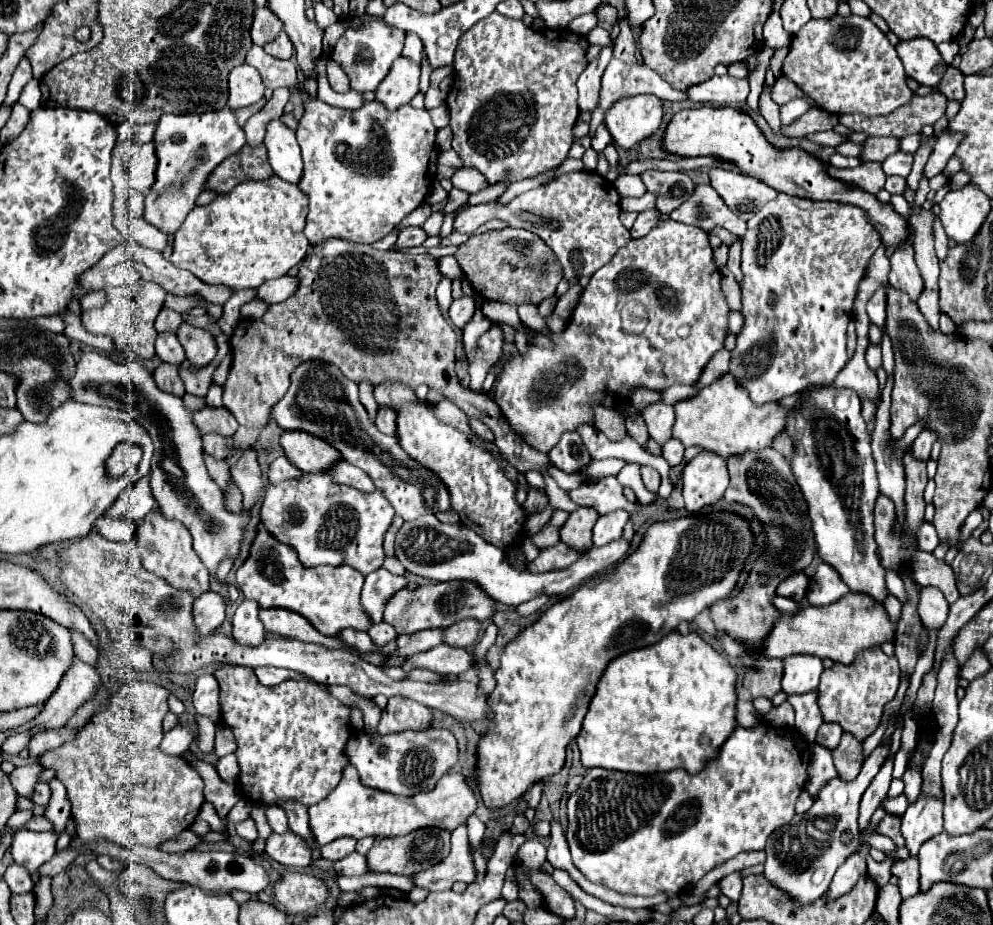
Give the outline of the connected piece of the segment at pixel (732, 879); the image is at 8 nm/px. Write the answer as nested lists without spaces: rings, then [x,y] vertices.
[[[739,871],[723,877],[723,879],[719,881],[721,895],[727,895],[731,901],[737,901],[739,895],[741,895],[741,881],[743,881],[743,877],[741,877]]]

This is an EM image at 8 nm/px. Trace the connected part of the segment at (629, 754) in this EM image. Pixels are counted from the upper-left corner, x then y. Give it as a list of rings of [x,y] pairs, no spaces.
[[[673,631],[659,643],[639,651],[629,651],[609,663],[597,685],[597,693],[589,703],[583,729],[577,737],[581,763],[585,767],[617,769],[625,773],[665,773],[673,769],[685,769],[689,775],[697,773],[709,759],[719,755],[723,741],[735,731],[735,705],[737,673],[729,661],[697,633],[679,635]]]

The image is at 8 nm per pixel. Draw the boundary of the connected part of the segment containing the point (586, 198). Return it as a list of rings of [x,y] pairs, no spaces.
[[[577,171],[569,175],[561,175],[559,179],[531,189],[509,205],[499,205],[495,201],[467,207],[463,209],[453,223],[453,231],[457,233],[473,233],[479,225],[491,219],[503,219],[511,227],[527,229],[539,235],[557,255],[563,265],[565,279],[573,279],[579,275],[593,275],[601,265],[605,265],[617,249],[621,249],[629,239],[629,231],[619,221],[619,193],[615,187],[605,181],[599,173]]]

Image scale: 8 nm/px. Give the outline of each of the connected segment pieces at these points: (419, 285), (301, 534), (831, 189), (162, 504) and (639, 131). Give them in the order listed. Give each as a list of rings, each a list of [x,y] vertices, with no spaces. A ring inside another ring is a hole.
[[[329,239],[325,243],[313,245],[313,251],[301,261],[297,273],[297,291],[287,301],[269,305],[267,313],[261,319],[251,323],[239,321],[235,335],[231,337],[231,353],[233,365],[229,379],[223,387],[223,407],[235,415],[239,425],[263,429],[269,423],[269,413],[273,403],[277,403],[285,391],[289,389],[289,377],[299,365],[299,361],[321,359],[327,363],[337,365],[347,379],[355,383],[371,381],[379,385],[383,381],[399,381],[411,389],[425,383],[429,389],[437,389],[443,397],[453,401],[465,415],[483,421],[495,433],[495,445],[505,461],[511,463],[521,475],[527,471],[547,473],[549,457],[531,449],[523,443],[503,419],[499,407],[489,395],[475,393],[471,389],[463,389],[459,379],[453,371],[455,365],[455,329],[451,323],[441,315],[435,299],[435,289],[441,281],[439,259],[425,253],[425,255],[411,255],[401,251],[377,251],[371,245],[359,243],[345,243],[341,239]]]
[[[303,475],[301,479],[291,479],[291,481],[283,481],[283,483],[267,487],[267,493],[259,511],[259,523],[269,533],[273,533],[273,539],[279,539],[279,543],[289,545],[297,553],[303,567],[349,565],[357,569],[361,575],[369,575],[371,571],[383,565],[383,559],[385,559],[383,537],[391,525],[393,515],[395,511],[381,491],[361,493],[353,487],[333,483],[329,477],[323,477],[323,475]]]
[[[699,107],[699,109],[681,109],[673,115],[669,125],[665,127],[665,135],[661,139],[661,147],[669,155],[677,157],[699,157],[699,155],[713,155],[717,159],[733,161],[745,175],[757,177],[775,191],[783,191],[787,195],[807,197],[813,201],[841,201],[851,203],[865,209],[879,231],[883,243],[899,247],[909,231],[907,221],[893,211],[891,203],[877,201],[875,195],[863,191],[861,187],[849,187],[843,181],[831,179],[827,175],[827,163],[815,159],[813,155],[805,153],[803,149],[775,149],[767,143],[761,129],[755,125],[749,113],[733,107]]]
[[[95,351],[83,353],[81,361],[77,363],[77,375],[71,379],[71,389],[73,389],[73,399],[79,403],[129,411],[129,415],[133,415],[133,419],[151,433],[155,453],[151,459],[149,485],[153,497],[159,505],[159,511],[167,519],[181,521],[189,529],[193,537],[193,549],[205,563],[209,575],[217,573],[217,565],[223,559],[227,557],[235,559],[243,543],[243,533],[249,523],[251,507],[261,499],[261,489],[265,485],[255,449],[247,449],[241,455],[241,459],[237,461],[237,473],[231,477],[243,495],[243,509],[239,515],[233,515],[231,511],[225,509],[225,499],[205,469],[201,435],[191,421],[193,413],[183,407],[183,401],[179,397],[167,395],[161,389],[157,389],[153,377],[139,363],[135,361],[117,363],[111,357]],[[167,459],[175,463],[173,469],[179,469],[177,473],[171,475],[169,471],[163,469],[163,463]]]
[[[635,95],[613,103],[605,113],[603,125],[607,127],[613,143],[629,149],[657,131],[661,117],[661,101],[655,95]]]

